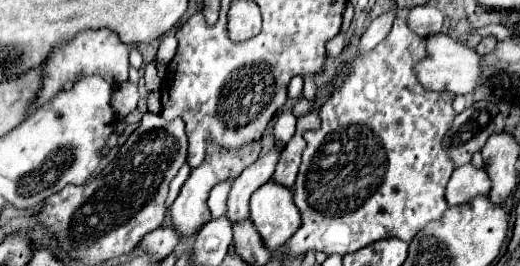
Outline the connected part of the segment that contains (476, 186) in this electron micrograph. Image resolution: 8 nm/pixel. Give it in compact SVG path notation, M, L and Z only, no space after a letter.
M467 163L453 171L453 175L447 183L445 199L447 199L449 207L453 207L453 205L467 203L469 199L473 199L477 195L487 195L489 189L491 189L491 179L487 175L487 169Z

